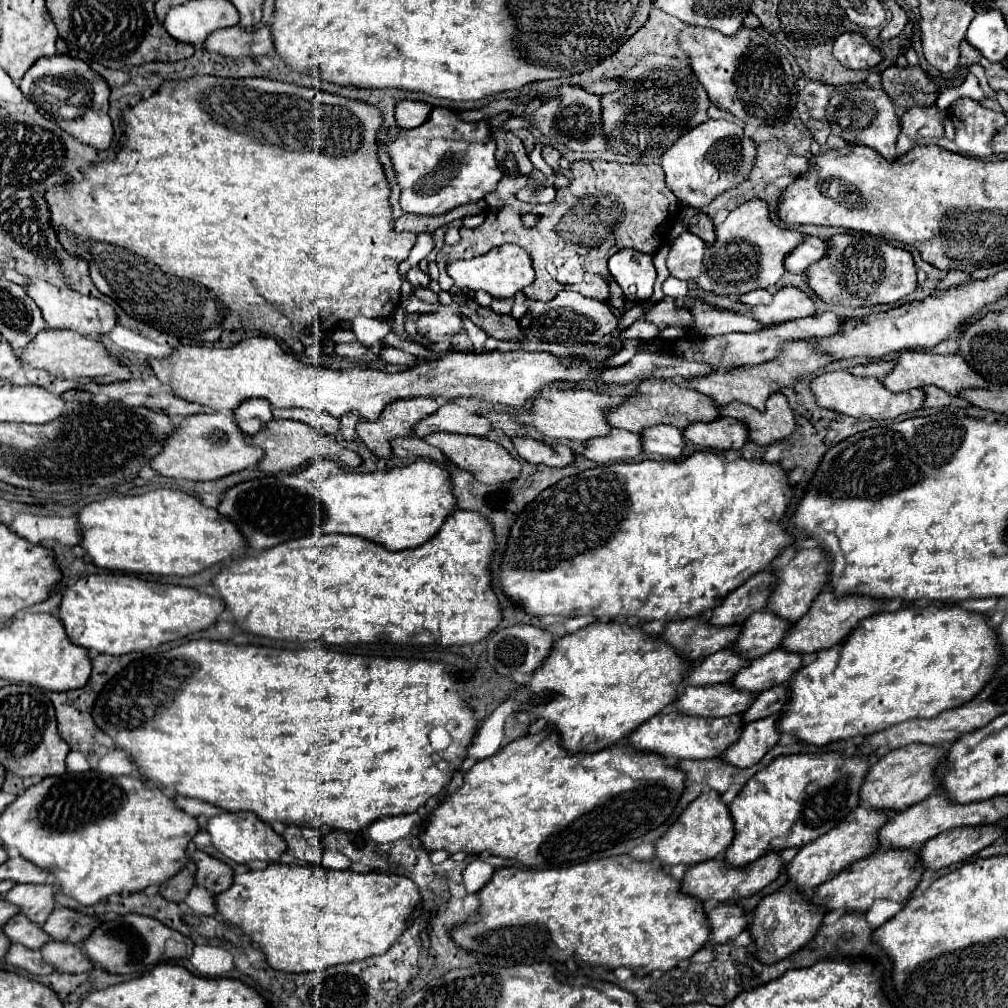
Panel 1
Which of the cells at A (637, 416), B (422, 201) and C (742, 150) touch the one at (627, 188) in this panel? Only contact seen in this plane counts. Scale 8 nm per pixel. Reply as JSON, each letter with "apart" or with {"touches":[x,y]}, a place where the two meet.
{"A":"apart","B":{"touches":[495,187]},"C":{"touches":[668,186]}}

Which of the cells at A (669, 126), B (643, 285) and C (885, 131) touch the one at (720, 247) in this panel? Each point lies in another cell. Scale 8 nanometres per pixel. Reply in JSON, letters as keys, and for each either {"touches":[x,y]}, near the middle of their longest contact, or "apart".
{"A":"apart","B":"apart","C":"apart"}

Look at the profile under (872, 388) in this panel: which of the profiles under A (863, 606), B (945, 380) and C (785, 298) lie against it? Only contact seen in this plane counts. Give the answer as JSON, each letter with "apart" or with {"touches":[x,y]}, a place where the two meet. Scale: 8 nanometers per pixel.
{"A":"apart","B":{"touches":[897,391]},"C":"apart"}

